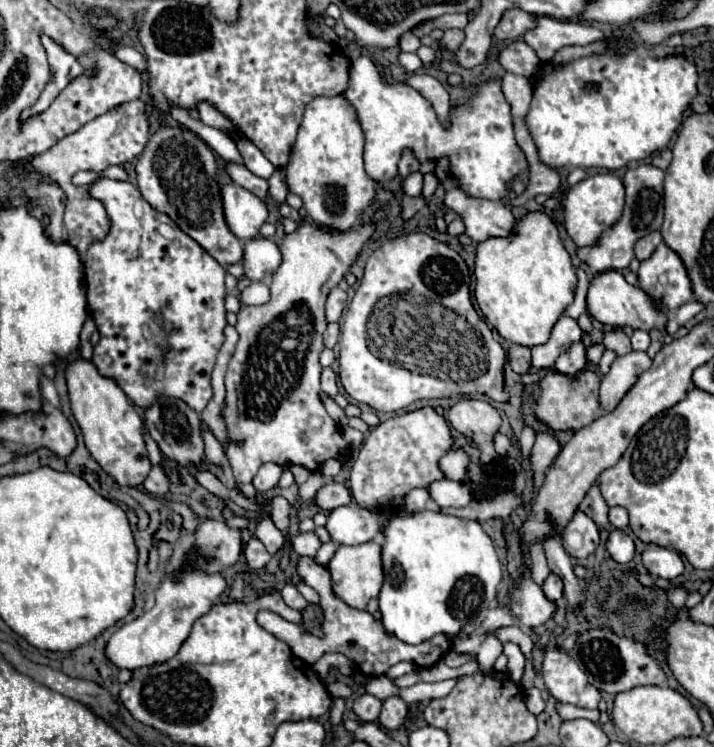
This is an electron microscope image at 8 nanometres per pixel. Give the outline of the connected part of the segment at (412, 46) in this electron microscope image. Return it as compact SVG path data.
M406 32L400 38L400 48L402 48L402 52L416 52L420 48L420 40L412 32Z

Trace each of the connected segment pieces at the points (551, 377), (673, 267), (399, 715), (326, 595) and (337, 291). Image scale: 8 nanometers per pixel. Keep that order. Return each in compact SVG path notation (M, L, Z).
M582 370L576 380L572 380L572 376L560 374L560 372L546 374L540 380L538 388L534 390L534 400L536 400L536 410L534 412L552 430L578 430L578 428L584 428L600 412L598 388L600 388L600 378L594 372L588 372L588 370Z
M660 242L648 262L640 264L638 278L640 288L652 298L662 300L668 310L676 310L694 298L692 282L682 258L664 242Z
M390 696L390 698L384 700L378 722L382 726L386 726L388 730L396 730L406 720L406 712L408 712L406 702L400 696Z
M300 558L298 562L298 574L300 578L312 586L318 594L320 594L320 606L324 610L324 638L310 638L308 642L300 642L300 644L290 644L292 652L302 658L308 664L314 664L324 652L342 652L344 656L348 656L354 664L362 666L362 672L366 676L380 676L386 674L390 666L398 664L398 662L412 662L418 668L430 668L434 666L442 654L446 650L450 650L450 640L446 642L444 634L436 634L436 638L430 638L428 642L422 642L420 646L408 646L404 642L400 642L394 636L388 636L388 632L384 630L382 622L376 620L372 614L368 614L366 610L356 610L350 608L344 600L340 600L334 590L332 590L332 580L330 580L330 572L326 566L316 564L312 558Z
M334 288L328 294L328 300L326 300L326 320L328 322L338 322L340 316L342 316L344 304L346 304L346 292L342 288Z

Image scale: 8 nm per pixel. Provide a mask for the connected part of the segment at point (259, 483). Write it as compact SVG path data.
M272 462L262 464L262 466L258 468L258 472L256 472L254 480L252 480L254 488L256 488L260 494L264 494L264 492L272 490L272 488L278 484L278 480L280 480L282 470L284 470L282 466L276 466L276 464L272 464Z

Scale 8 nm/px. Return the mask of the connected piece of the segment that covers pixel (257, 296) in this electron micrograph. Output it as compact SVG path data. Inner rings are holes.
M252 282L248 288L242 290L240 300L242 304L266 304L270 300L270 290L264 282Z

